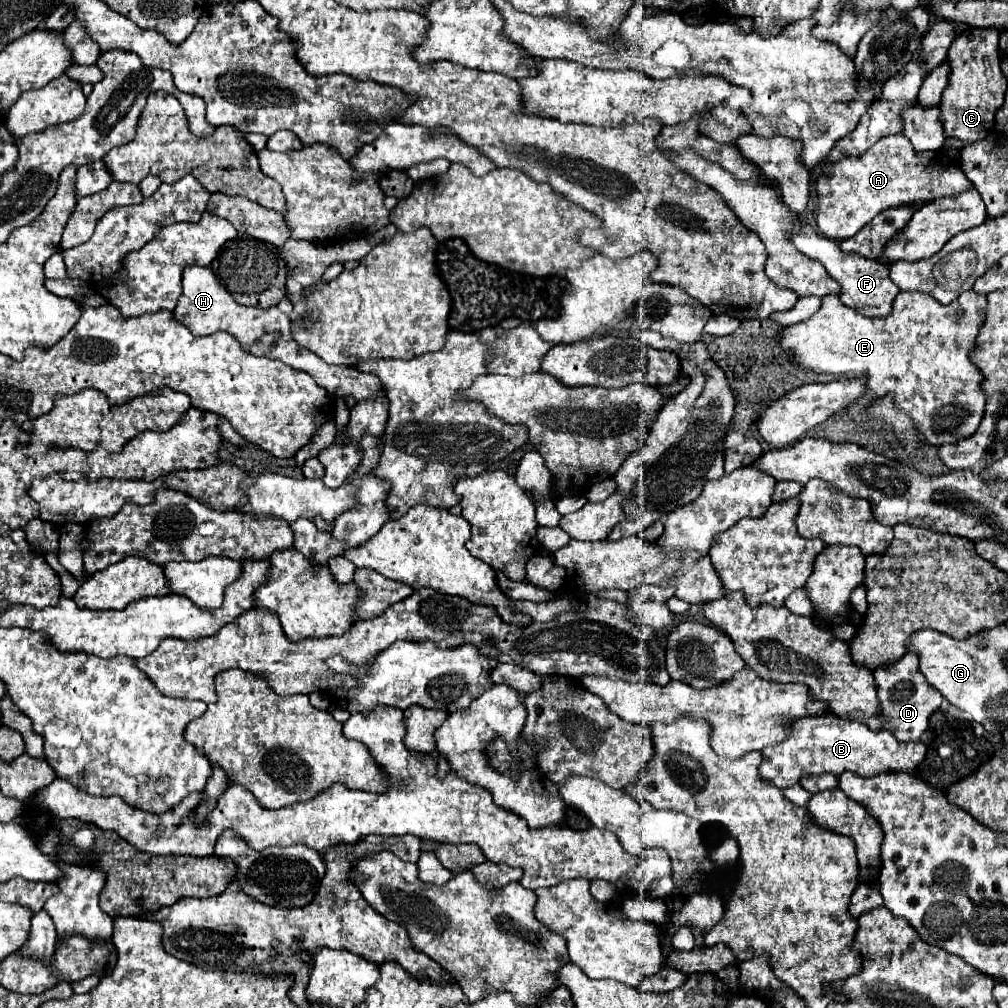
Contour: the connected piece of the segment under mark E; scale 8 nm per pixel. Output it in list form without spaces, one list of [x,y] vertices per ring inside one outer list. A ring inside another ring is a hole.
[[[973,290],[959,294],[947,306],[935,302],[931,294],[923,292],[899,292],[893,300],[893,312],[887,318],[867,318],[845,306],[837,294],[827,294],[823,306],[809,320],[787,326],[781,332],[781,346],[793,354],[793,358],[805,368],[829,374],[847,374],[863,376],[867,374],[867,386],[875,390],[877,396],[893,394],[895,408],[909,414],[917,430],[933,446],[955,444],[963,438],[969,438],[977,432],[979,422],[985,414],[985,392],[981,390],[983,374],[969,360],[969,354],[975,350],[979,328],[985,320],[987,296]]]

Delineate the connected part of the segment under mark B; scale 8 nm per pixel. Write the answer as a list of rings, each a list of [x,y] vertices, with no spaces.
[[[835,714],[807,716],[807,720],[795,720],[791,724],[791,736],[783,744],[769,746],[763,750],[763,762],[759,772],[765,780],[771,780],[777,788],[797,784],[801,776],[811,774],[835,774],[841,776],[845,770],[859,776],[875,776],[881,772],[907,772],[917,774],[917,766],[925,758],[927,746],[921,742],[899,742],[891,732],[869,730],[867,724],[855,720],[843,720]]]

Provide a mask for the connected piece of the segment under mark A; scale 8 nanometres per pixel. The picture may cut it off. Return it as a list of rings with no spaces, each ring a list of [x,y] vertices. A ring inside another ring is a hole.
[[[903,134],[883,136],[879,142],[875,142],[869,150],[865,150],[863,156],[843,156],[837,162],[829,162],[827,158],[817,162],[817,168],[823,170],[823,174],[815,180],[815,192],[817,192],[817,228],[823,236],[831,240],[845,240],[855,236],[865,224],[869,224],[875,214],[883,212],[883,208],[895,208],[899,204],[923,204],[941,196],[957,196],[959,192],[965,192],[973,188],[973,184],[967,180],[961,166],[943,156],[941,152],[915,152],[911,142]]]

